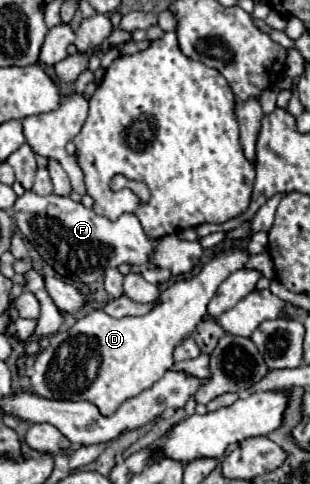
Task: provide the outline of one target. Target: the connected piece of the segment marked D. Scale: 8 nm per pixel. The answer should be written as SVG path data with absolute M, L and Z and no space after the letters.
M225 249L213 255L197 275L167 285L153 309L143 317L113 319L103 311L93 311L67 331L55 333L49 339L49 347L35 355L31 369L33 391L47 399L89 401L97 405L103 415L113 415L123 401L149 389L171 369L175 363L173 349L193 335L219 285L231 273L245 267L247 261L247 249Z

